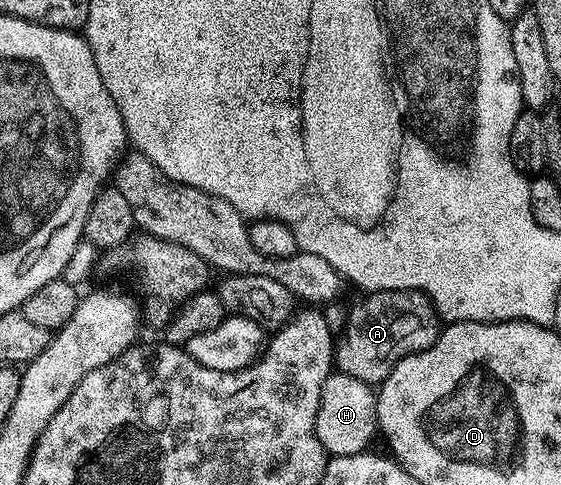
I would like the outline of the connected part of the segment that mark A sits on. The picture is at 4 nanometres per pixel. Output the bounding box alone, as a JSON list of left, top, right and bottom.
[336,291,440,385]

